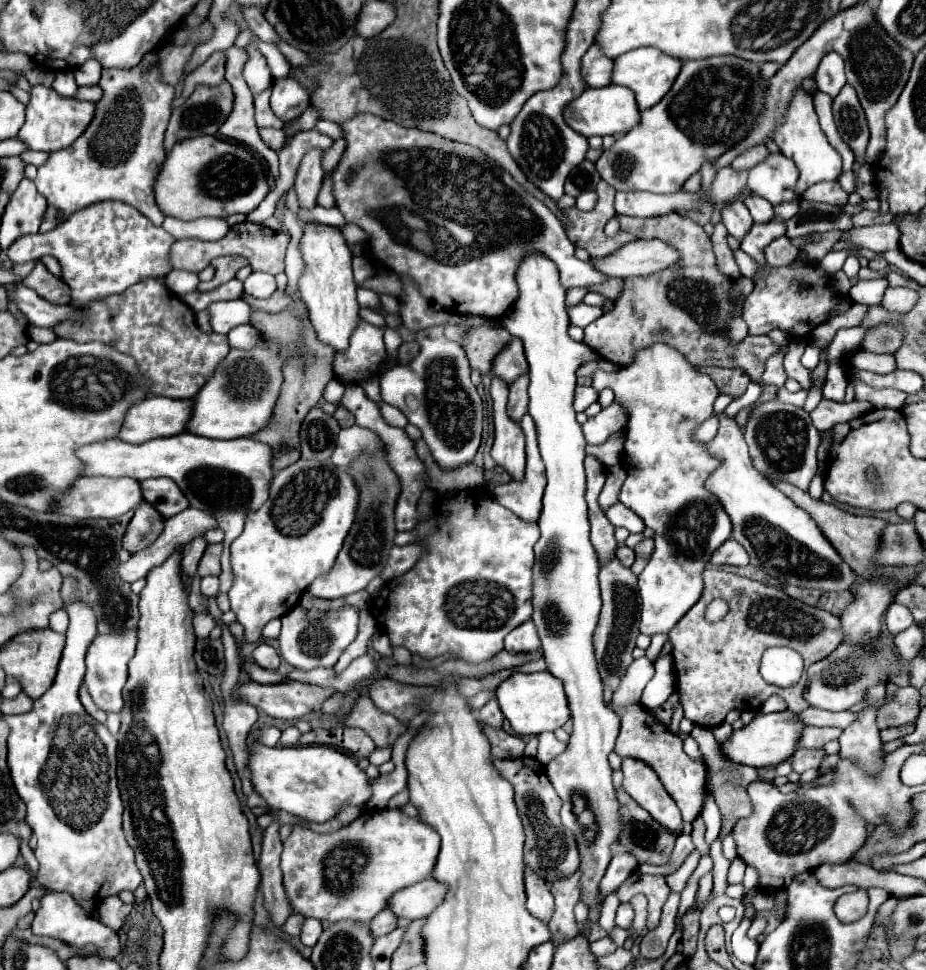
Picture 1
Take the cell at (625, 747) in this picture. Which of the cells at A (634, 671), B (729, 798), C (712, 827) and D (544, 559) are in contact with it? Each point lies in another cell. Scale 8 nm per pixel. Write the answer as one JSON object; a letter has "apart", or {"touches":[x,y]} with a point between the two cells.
{"A":{"touches":[624,705]},"B":{"touches":[707,775]},"C":{"touches":[703,804]},"D":{"touches":[619,723]}}

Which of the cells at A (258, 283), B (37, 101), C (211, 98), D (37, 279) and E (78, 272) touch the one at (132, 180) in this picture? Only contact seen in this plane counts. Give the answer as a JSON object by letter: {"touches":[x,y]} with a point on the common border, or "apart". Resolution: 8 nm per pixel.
{"A":"apart","B":{"touches":[80,135]},"C":{"touches":[165,130]},"D":"apart","E":{"touches":[119,201]}}

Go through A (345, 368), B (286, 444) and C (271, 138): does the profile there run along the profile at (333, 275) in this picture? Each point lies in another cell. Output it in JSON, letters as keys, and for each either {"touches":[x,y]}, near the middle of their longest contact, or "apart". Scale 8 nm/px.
{"A":{"touches":[349,338]},"B":{"touches":[316,335]},"C":"apart"}

